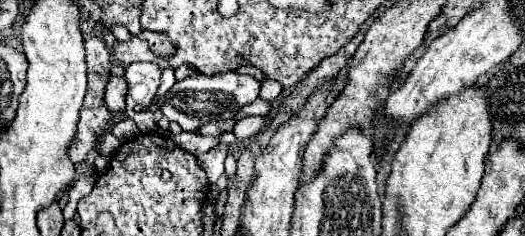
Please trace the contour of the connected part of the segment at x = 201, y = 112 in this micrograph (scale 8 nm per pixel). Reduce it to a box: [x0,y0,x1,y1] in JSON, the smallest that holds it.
[163,72,259,132]

